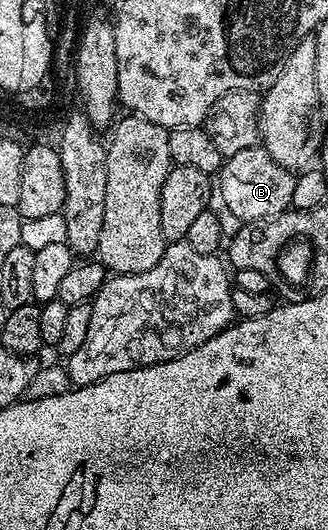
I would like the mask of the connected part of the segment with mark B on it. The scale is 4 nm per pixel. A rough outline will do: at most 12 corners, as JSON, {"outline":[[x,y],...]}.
{"outline":[[262,145],[221,164],[242,223],[290,210],[295,175]]}

